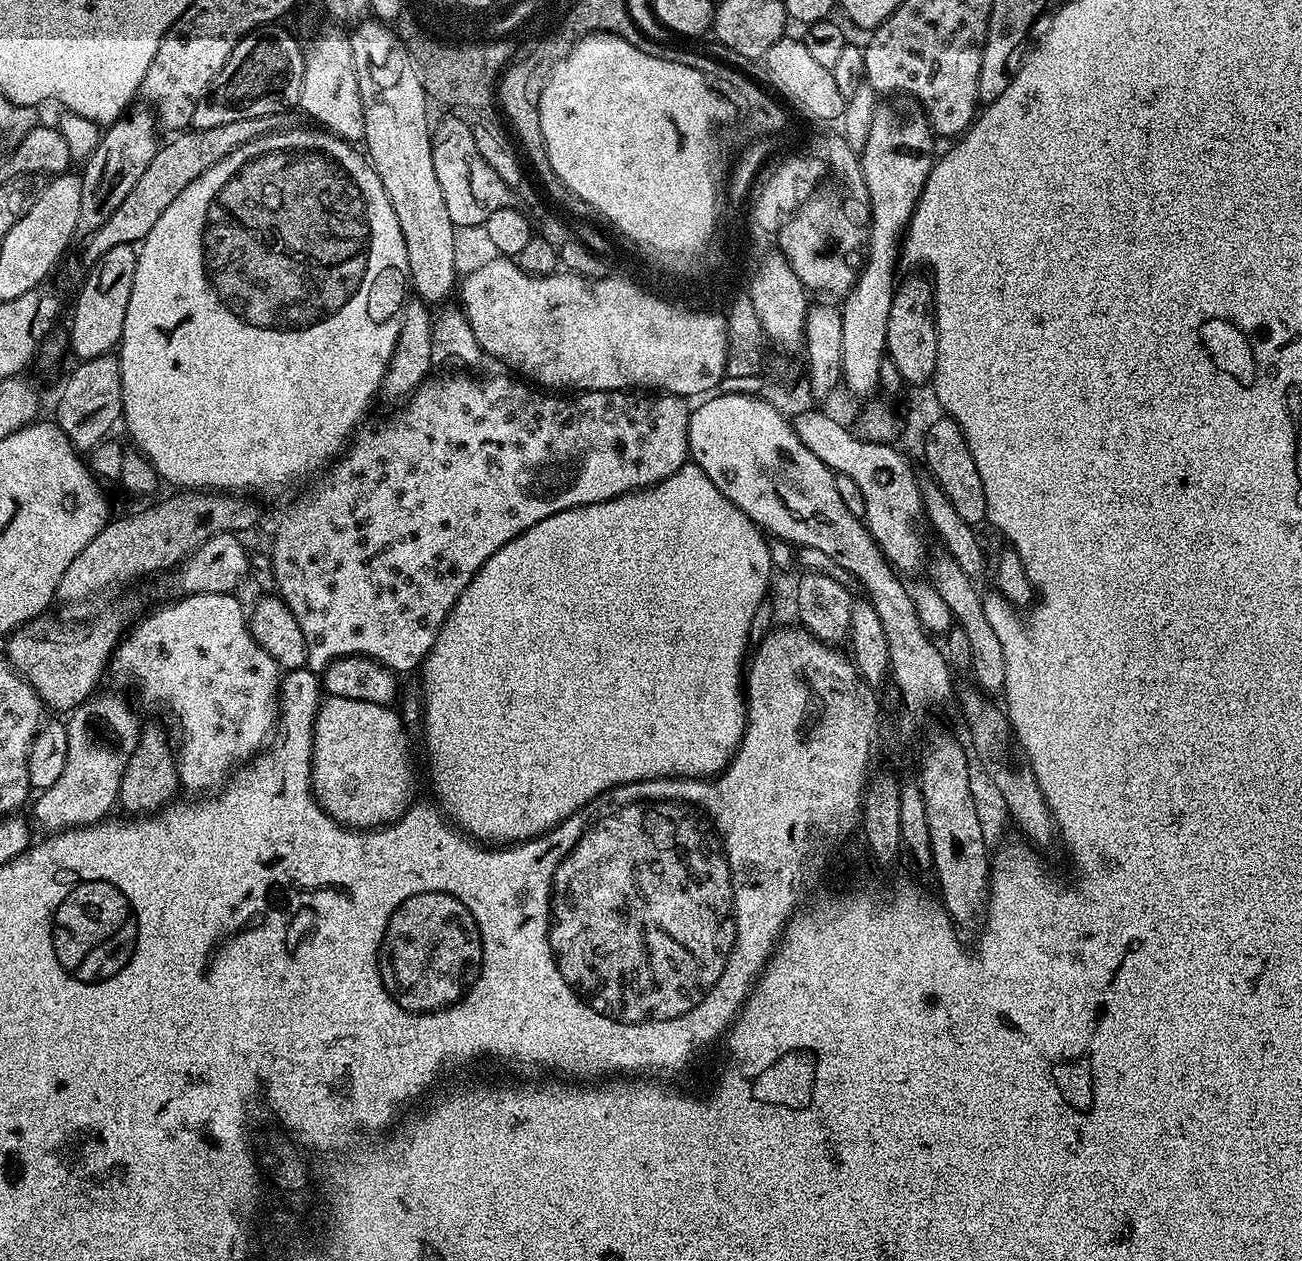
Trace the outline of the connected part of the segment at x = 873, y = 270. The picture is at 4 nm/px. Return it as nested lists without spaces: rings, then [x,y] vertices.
[[[923,111],[884,112],[872,115],[868,137],[859,153],[863,172],[862,188],[868,191],[872,207],[872,229],[866,232],[866,259],[856,284],[843,297],[842,377],[843,387],[856,396],[868,398],[880,387],[880,367],[886,358],[886,322],[890,322],[890,302],[896,293],[896,260],[902,256],[902,237],[916,209],[926,178],[934,163],[934,133]]]

